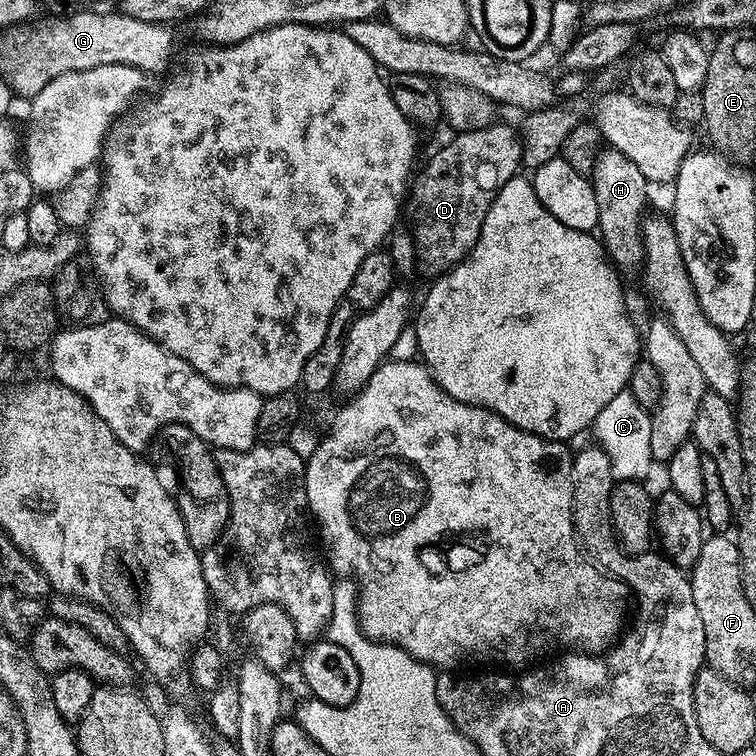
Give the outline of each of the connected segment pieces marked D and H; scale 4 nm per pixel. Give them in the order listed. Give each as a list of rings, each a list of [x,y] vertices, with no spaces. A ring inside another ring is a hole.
[[[497,122],[489,128],[474,132],[462,132],[453,135],[449,144],[444,144],[428,160],[424,169],[415,173],[410,184],[410,191],[406,197],[406,216],[412,245],[416,251],[416,262],[421,273],[439,278],[452,271],[472,253],[472,248],[480,241],[484,232],[486,214],[490,206],[496,201],[496,196],[517,175],[522,164],[522,140],[508,124]]]
[[[605,147],[594,162],[591,177],[594,198],[598,202],[598,236],[617,269],[639,269],[644,260],[644,238],[642,225],[648,204],[648,179],[616,148]]]

